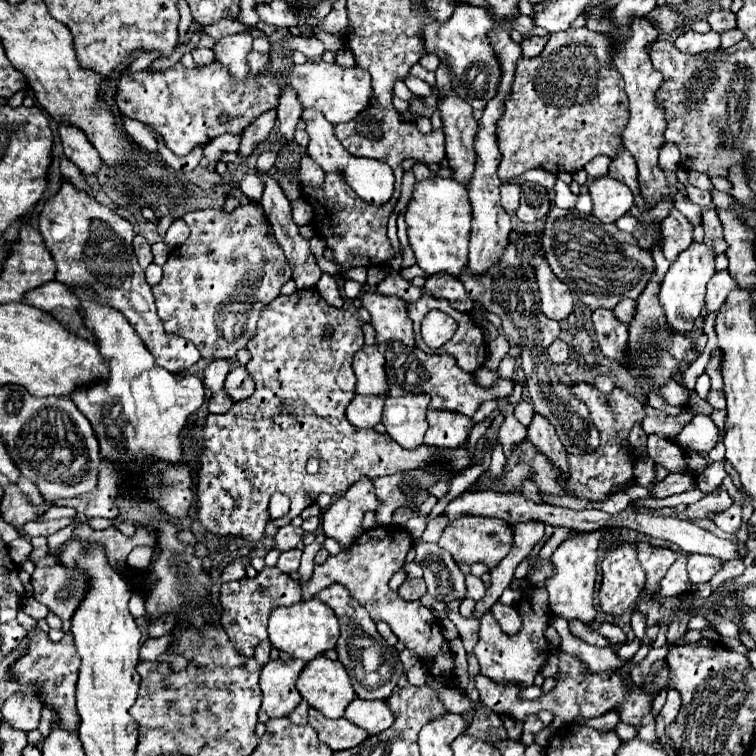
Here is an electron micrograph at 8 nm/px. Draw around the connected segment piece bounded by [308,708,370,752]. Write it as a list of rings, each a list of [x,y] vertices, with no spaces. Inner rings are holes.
[[[310,708],[308,714],[310,714],[308,722],[310,722],[310,726],[318,732],[318,738],[320,738],[324,744],[328,744],[328,748],[332,748],[334,752],[336,752],[336,750],[354,748],[354,746],[362,744],[362,742],[370,736],[364,728],[352,724],[352,722],[346,720],[346,718],[330,720],[330,718],[326,718],[324,714],[320,714],[320,712],[314,710],[314,708]]]

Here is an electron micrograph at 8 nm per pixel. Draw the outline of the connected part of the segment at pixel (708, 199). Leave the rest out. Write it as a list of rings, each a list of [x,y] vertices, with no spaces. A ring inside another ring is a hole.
[[[692,184],[686,186],[686,196],[688,196],[690,202],[694,202],[694,204],[698,204],[698,206],[710,206],[710,204],[712,204],[712,196],[710,196],[710,192],[706,192],[706,190],[698,190],[698,188],[694,188]]]

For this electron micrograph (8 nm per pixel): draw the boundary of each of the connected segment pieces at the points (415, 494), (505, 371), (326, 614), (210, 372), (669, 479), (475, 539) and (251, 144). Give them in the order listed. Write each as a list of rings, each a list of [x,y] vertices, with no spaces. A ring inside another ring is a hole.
[[[408,470],[376,478],[374,492],[380,498],[380,508],[376,508],[376,524],[390,524],[392,514],[402,506],[424,504],[430,496],[426,488],[432,484],[436,484],[436,476],[428,470]]]
[[[504,356],[502,358],[502,362],[500,362],[500,368],[498,368],[498,374],[502,376],[502,378],[510,378],[512,374],[514,374],[514,368],[516,368],[516,360],[512,358],[512,356]]]
[[[316,598],[302,600],[288,608],[274,608],[268,620],[268,638],[272,646],[280,652],[290,654],[292,658],[302,658],[306,662],[316,658],[316,654],[324,654],[326,650],[334,648],[338,636],[340,624],[336,620],[336,614],[332,612],[332,608],[328,608],[324,602]]]
[[[212,360],[206,366],[206,380],[204,386],[212,392],[218,392],[224,388],[224,380],[230,372],[230,360]]]
[[[668,474],[664,480],[656,482],[650,488],[650,496],[652,498],[668,498],[674,494],[682,494],[688,490],[694,490],[696,482],[690,474]]]
[[[466,516],[466,520],[450,522],[450,528],[442,532],[438,542],[444,550],[448,550],[456,562],[484,562],[488,568],[494,568],[510,550],[512,550],[512,528],[504,524],[504,520],[484,518],[484,516]]]
[[[270,110],[270,112],[264,112],[260,118],[256,118],[244,132],[242,132],[242,140],[240,140],[240,156],[242,158],[248,158],[256,146],[260,142],[264,142],[270,134],[270,130],[274,128],[276,124],[276,110]]]

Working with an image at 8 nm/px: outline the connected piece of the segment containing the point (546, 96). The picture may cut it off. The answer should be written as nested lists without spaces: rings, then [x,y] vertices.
[[[582,26],[578,30],[570,28],[550,34],[550,40],[540,56],[522,56],[516,62],[510,98],[504,102],[504,114],[496,122],[498,150],[502,154],[498,176],[502,182],[508,182],[510,178],[516,178],[532,168],[548,170],[552,174],[574,174],[598,154],[608,158],[616,156],[622,146],[620,132],[628,122],[628,98],[620,74],[610,64],[612,50],[612,40],[606,34],[596,34]]]

